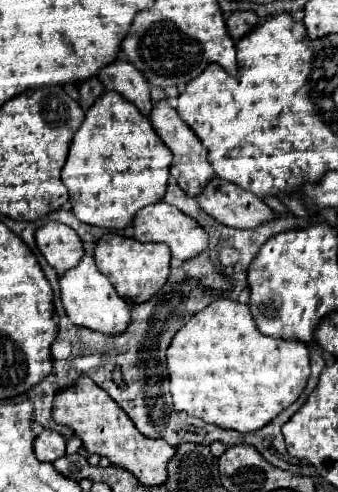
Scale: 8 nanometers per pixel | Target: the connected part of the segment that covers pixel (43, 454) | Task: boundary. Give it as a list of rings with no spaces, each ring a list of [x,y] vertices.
[[[43,430],[33,442],[33,452],[41,462],[53,462],[65,454],[65,438],[53,430]]]

